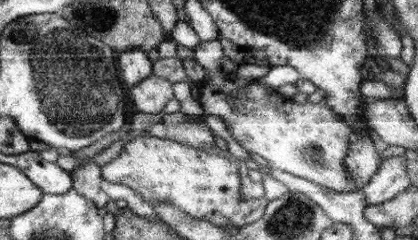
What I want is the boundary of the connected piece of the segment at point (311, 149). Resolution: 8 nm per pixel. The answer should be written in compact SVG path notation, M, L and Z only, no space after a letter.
M213 72L212 75L208 75L207 73L204 81L199 84L199 89L201 92L201 97L198 99L198 101L201 103L201 107L202 105L205 106L204 116L209 115L210 113L213 115L218 115L227 125L227 129L232 133L233 139L235 139L235 141L237 141L242 148L247 150L247 152L257 154L274 167L277 167L290 175L295 175L298 178L307 179L311 183L317 183L318 185L321 185L321 187L329 189L329 191L337 191L338 193L353 193L353 191L358 190L357 186L355 186L355 180L351 180L350 169L347 169L347 155L349 155L350 149L349 135L351 135L351 132L353 132L353 128L349 123L346 122L346 120L343 120L326 101L319 103L312 103L308 101L307 103L297 104L293 99L283 99L283 97L277 93L277 90L265 84L263 78L243 78L237 73L227 73L227 75L223 73L213 74Z

